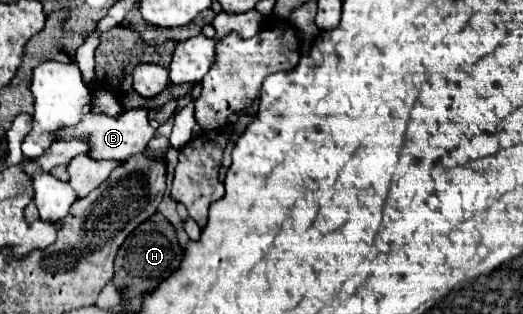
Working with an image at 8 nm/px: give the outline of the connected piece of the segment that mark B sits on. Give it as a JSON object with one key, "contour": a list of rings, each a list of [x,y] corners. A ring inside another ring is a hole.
{"contour":[[[146,107],[124,109],[116,117],[110,117],[106,113],[88,111],[88,115],[84,115],[84,119],[80,119],[80,123],[76,127],[56,131],[56,139],[84,139],[90,147],[88,155],[92,155],[92,159],[114,159],[114,161],[122,163],[128,157],[142,153],[146,149],[148,141],[154,137],[154,129],[148,123],[148,111],[150,109]]]}

